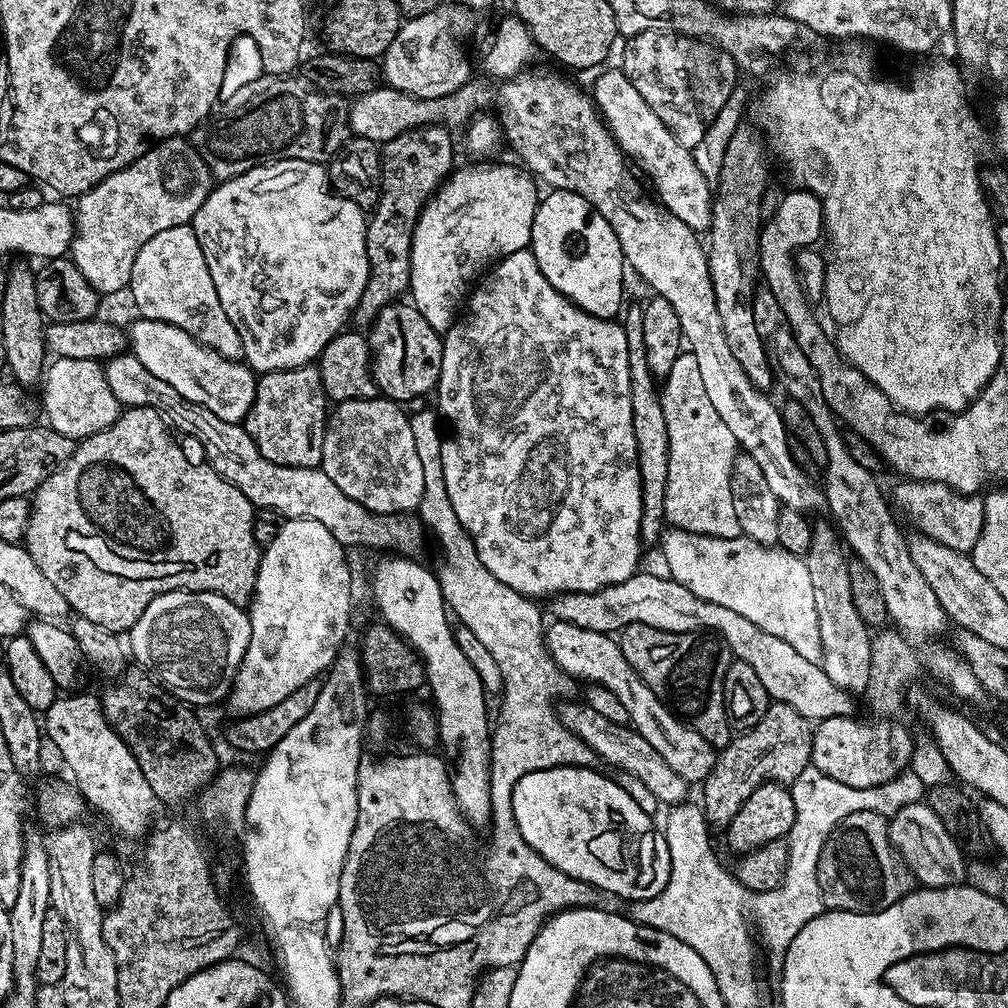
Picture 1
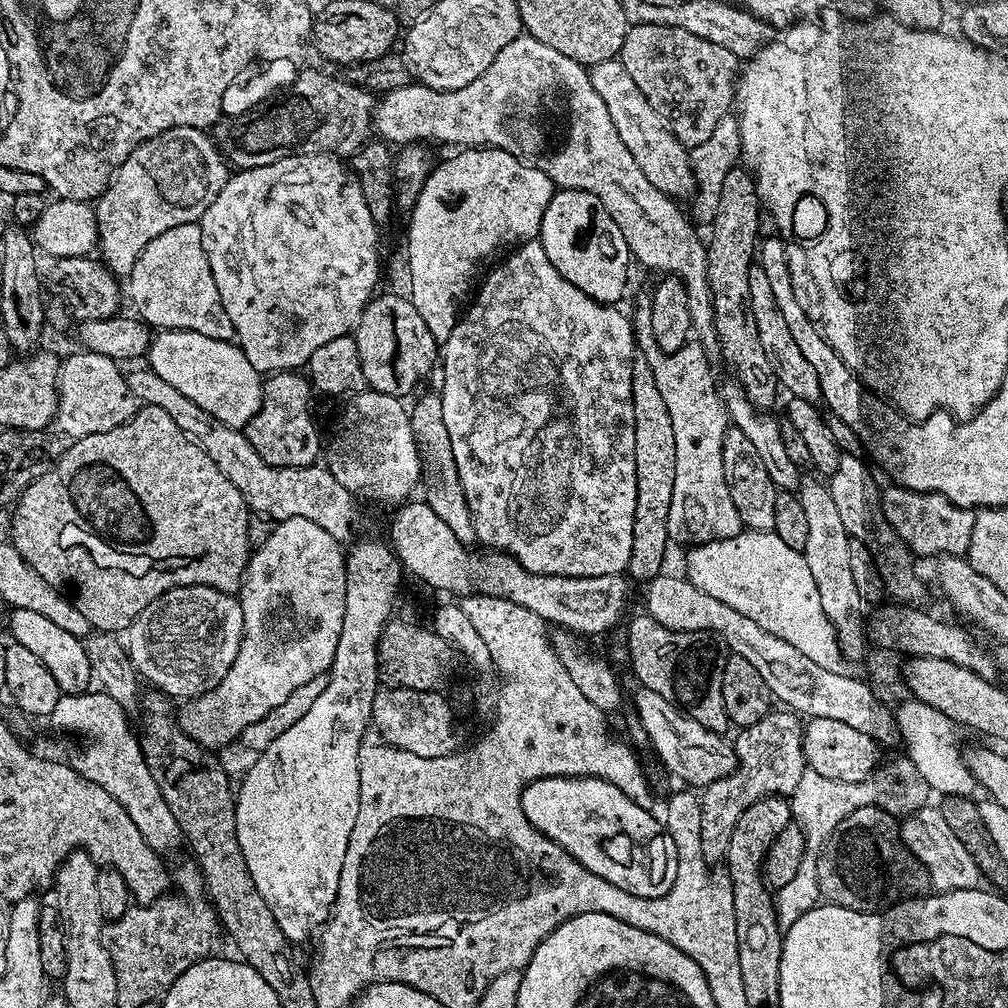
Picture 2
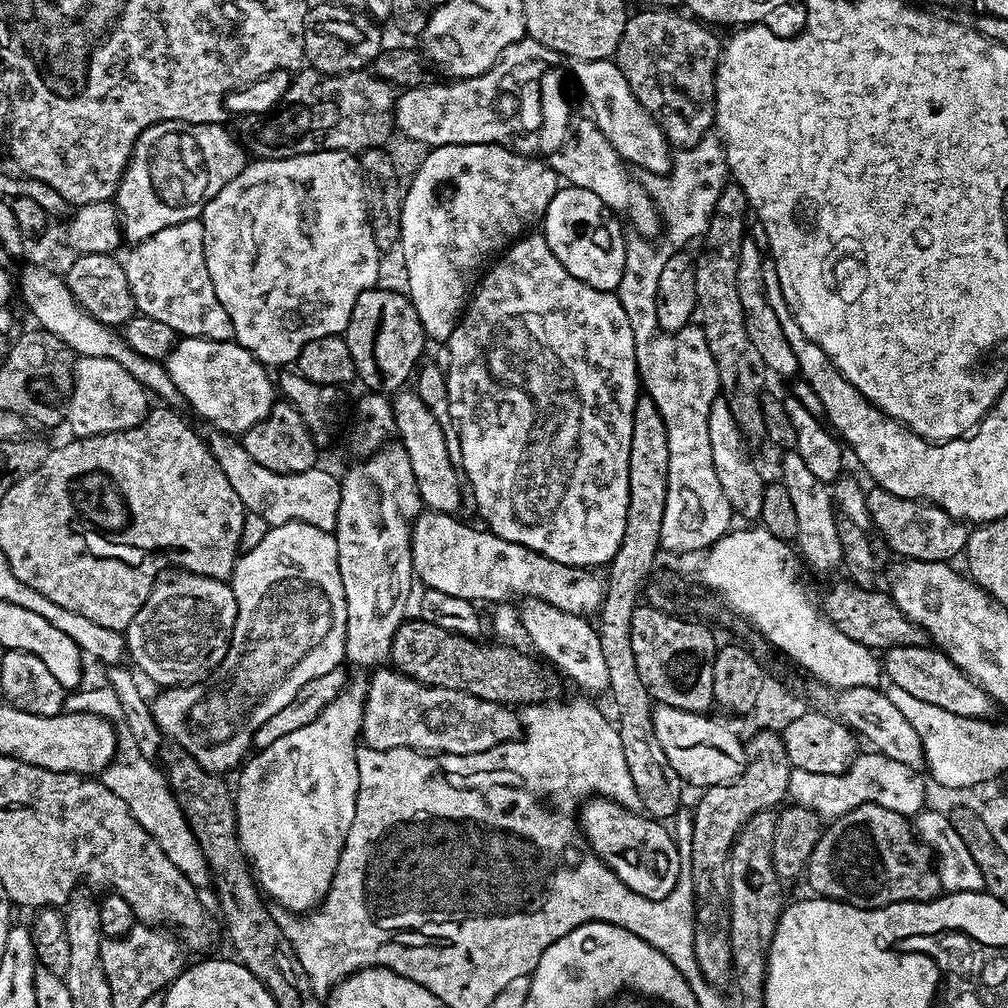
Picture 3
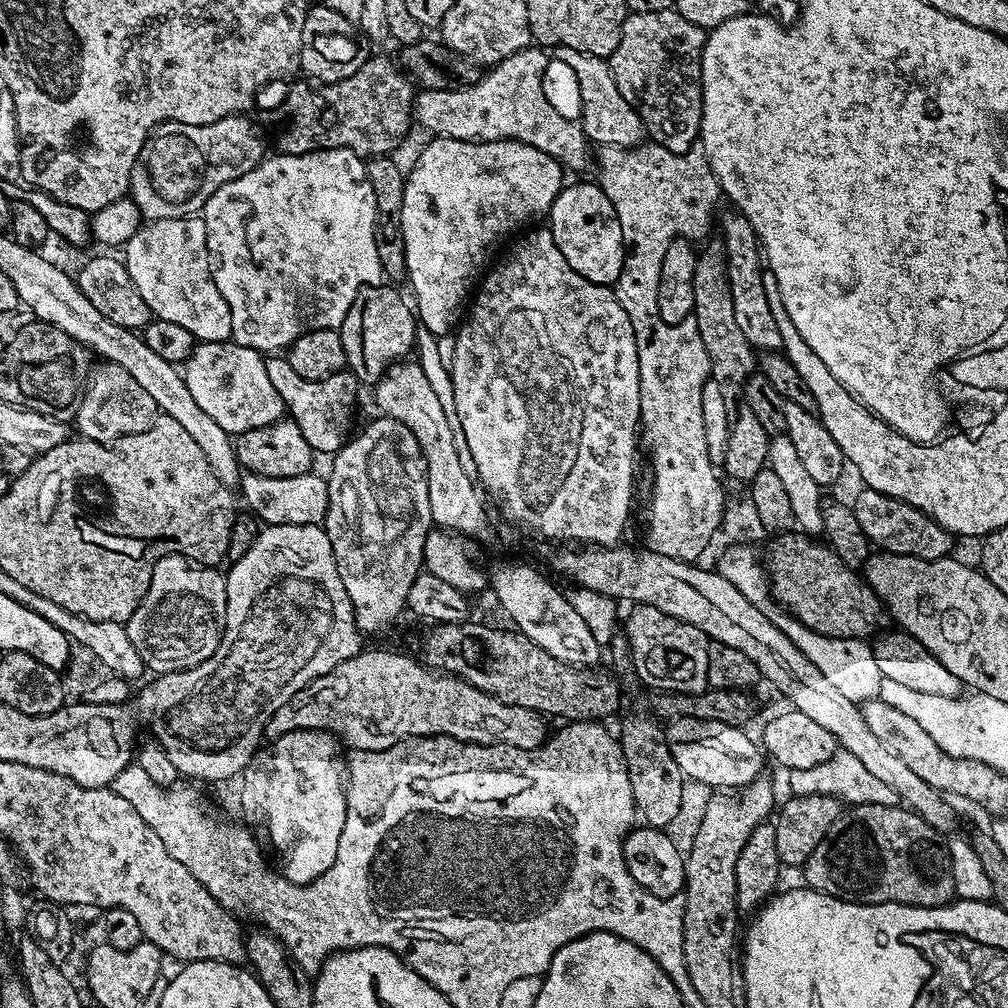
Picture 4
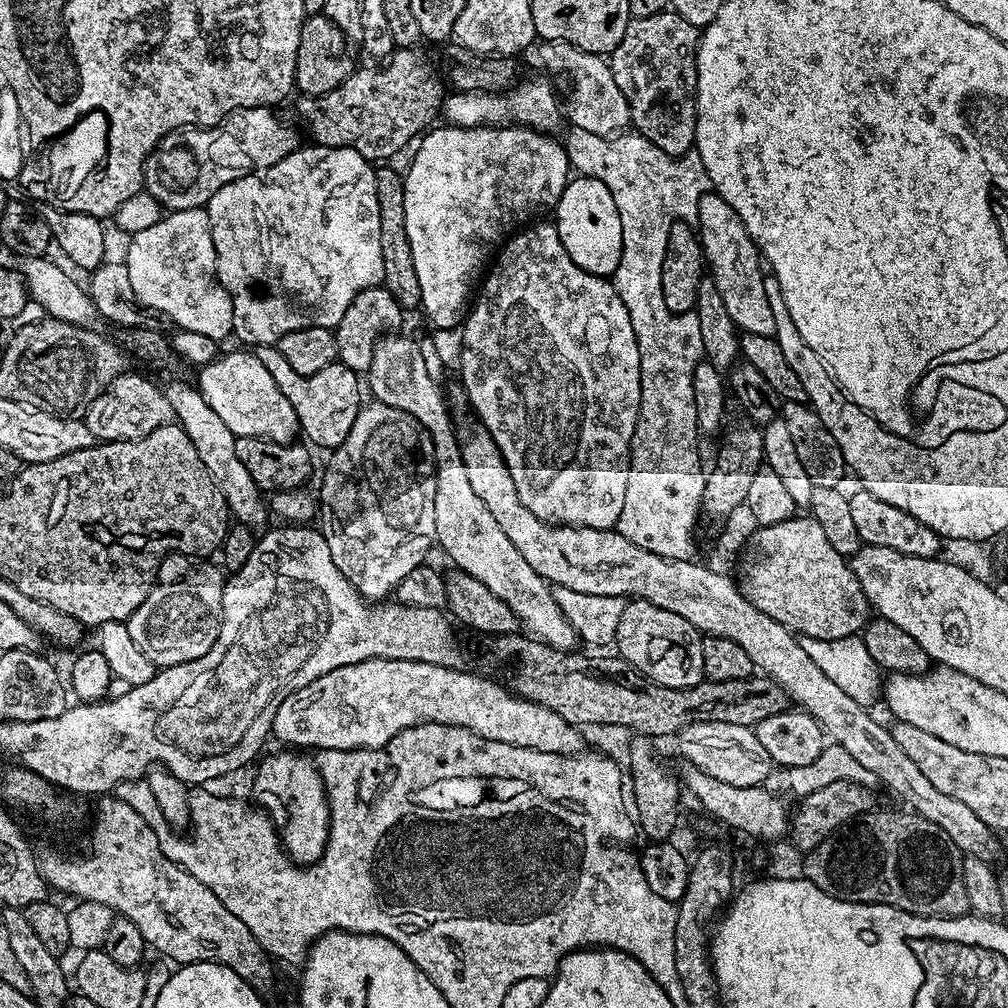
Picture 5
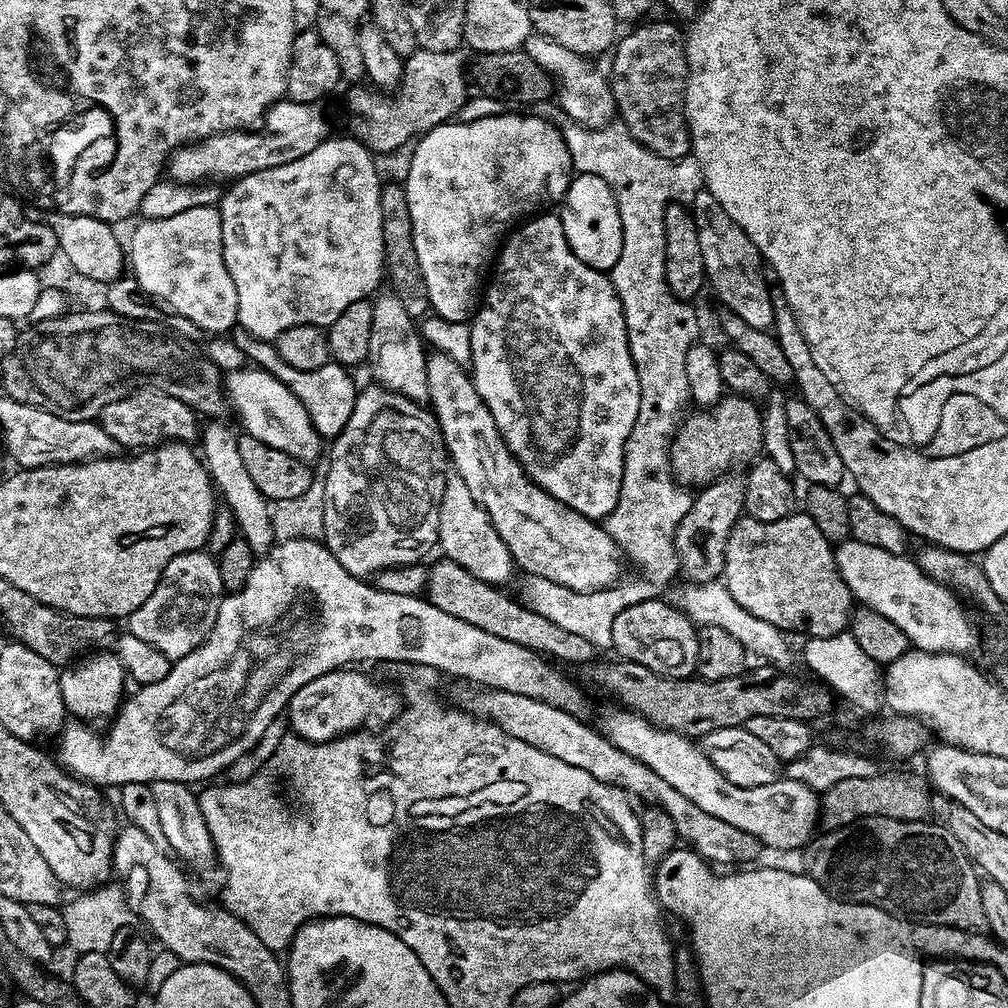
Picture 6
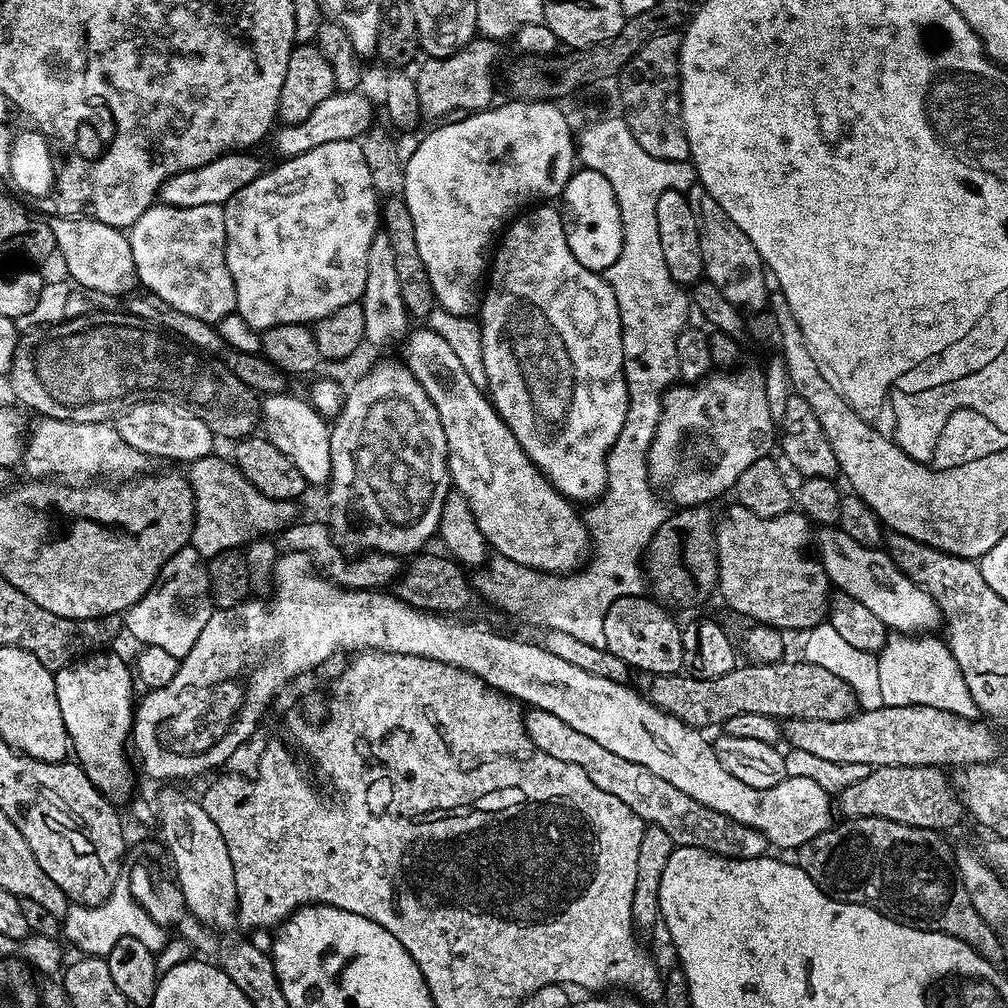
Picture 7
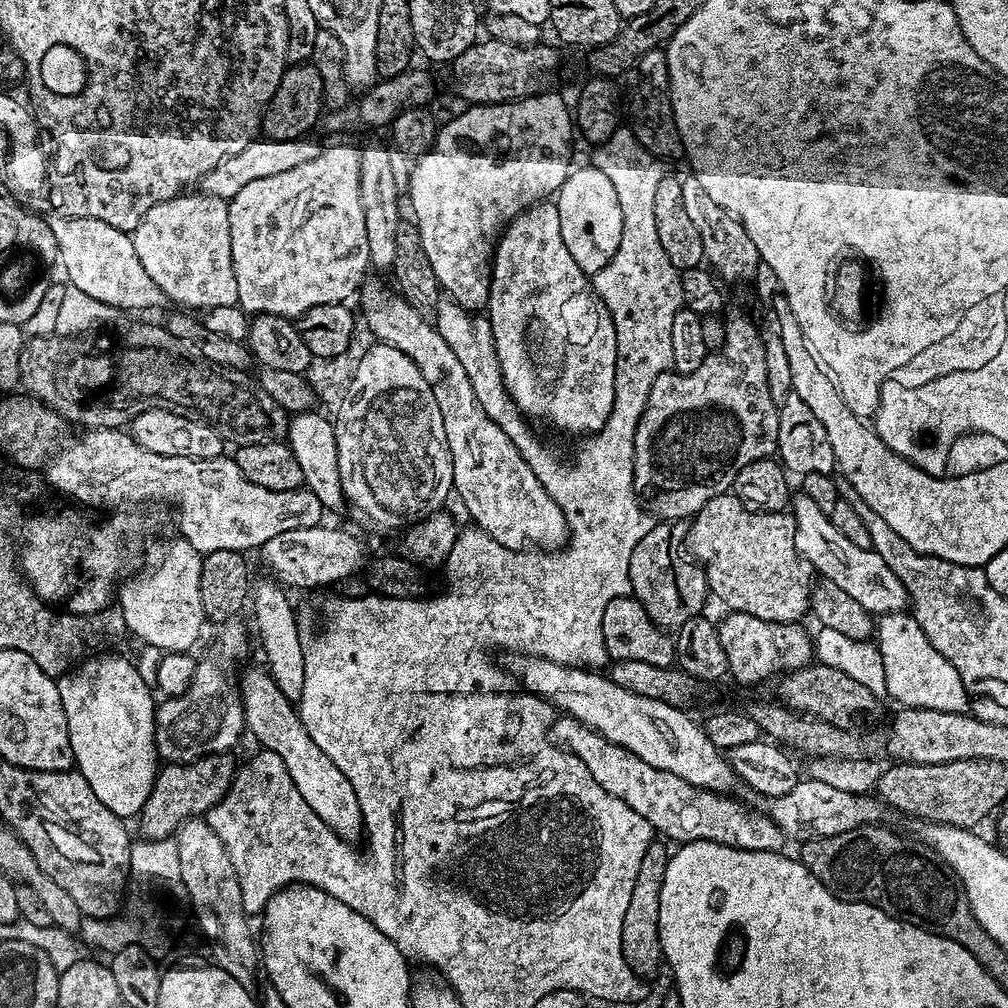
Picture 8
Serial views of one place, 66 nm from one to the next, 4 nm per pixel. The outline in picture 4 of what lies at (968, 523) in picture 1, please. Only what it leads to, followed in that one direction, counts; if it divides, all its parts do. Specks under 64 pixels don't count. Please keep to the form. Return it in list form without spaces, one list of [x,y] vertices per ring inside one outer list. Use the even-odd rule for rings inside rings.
[[[864,486],[861,489],[856,500],[851,501],[851,506],[854,518],[858,518],[858,526],[862,526],[862,534],[866,534],[869,545],[882,552],[892,552],[895,556],[913,556],[923,560],[943,560],[951,553],[948,551],[952,548],[954,537],[951,532],[938,526],[934,518],[898,498],[890,498],[873,488]]]

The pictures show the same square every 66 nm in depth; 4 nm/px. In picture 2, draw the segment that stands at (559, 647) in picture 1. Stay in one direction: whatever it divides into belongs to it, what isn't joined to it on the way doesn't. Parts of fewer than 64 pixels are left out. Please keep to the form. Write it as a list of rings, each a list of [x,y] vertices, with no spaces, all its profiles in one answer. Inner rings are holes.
[[[641,687],[640,693],[636,696],[636,708],[634,708],[635,716],[640,719],[641,726],[646,730],[648,735],[648,744],[650,748],[660,755],[660,760],[677,776],[680,780],[685,780],[685,785],[691,786],[696,790],[703,790],[709,784],[718,782],[718,778],[728,776],[736,769],[736,750],[731,743],[724,741],[725,737],[718,732],[711,732],[706,726],[702,726],[698,722],[694,722],[694,718],[684,715],[679,708],[675,708],[670,702],[666,702],[666,698],[662,698],[662,694],[654,694],[654,690]]]

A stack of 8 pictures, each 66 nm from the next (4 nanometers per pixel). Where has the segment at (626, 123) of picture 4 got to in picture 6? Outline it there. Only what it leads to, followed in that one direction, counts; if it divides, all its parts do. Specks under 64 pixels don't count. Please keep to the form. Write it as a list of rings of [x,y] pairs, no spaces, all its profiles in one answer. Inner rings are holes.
[[[533,34],[526,38],[523,49],[538,66],[542,66],[558,85],[558,100],[564,107],[564,112],[573,123],[585,125],[588,128],[602,128],[611,123],[617,115],[615,96],[609,84],[609,77],[592,65],[587,56],[579,56],[574,50],[566,50],[562,42],[554,42],[554,38]]]

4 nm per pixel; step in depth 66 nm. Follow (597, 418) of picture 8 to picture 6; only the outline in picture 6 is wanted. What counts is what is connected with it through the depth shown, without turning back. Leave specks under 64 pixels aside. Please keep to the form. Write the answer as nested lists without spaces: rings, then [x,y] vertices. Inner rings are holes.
[[[536,214],[525,219],[503,241],[494,261],[494,271],[483,289],[482,303],[477,307],[470,321],[470,354],[472,355],[470,375],[476,393],[480,395],[482,402],[486,404],[486,410],[490,410],[494,418],[494,426],[500,431],[514,459],[524,468],[528,479],[533,484],[537,484],[546,494],[550,494],[555,500],[568,506],[570,510],[600,522],[607,518],[614,510],[614,506],[618,504],[626,442],[630,438],[630,430],[634,430],[634,418],[638,418],[638,402],[640,401],[638,374],[636,364],[630,354],[620,293],[605,273],[598,271],[597,268],[586,266],[586,262],[582,262],[573,254],[566,242],[564,223],[560,221],[559,215],[548,215],[552,214]]]

